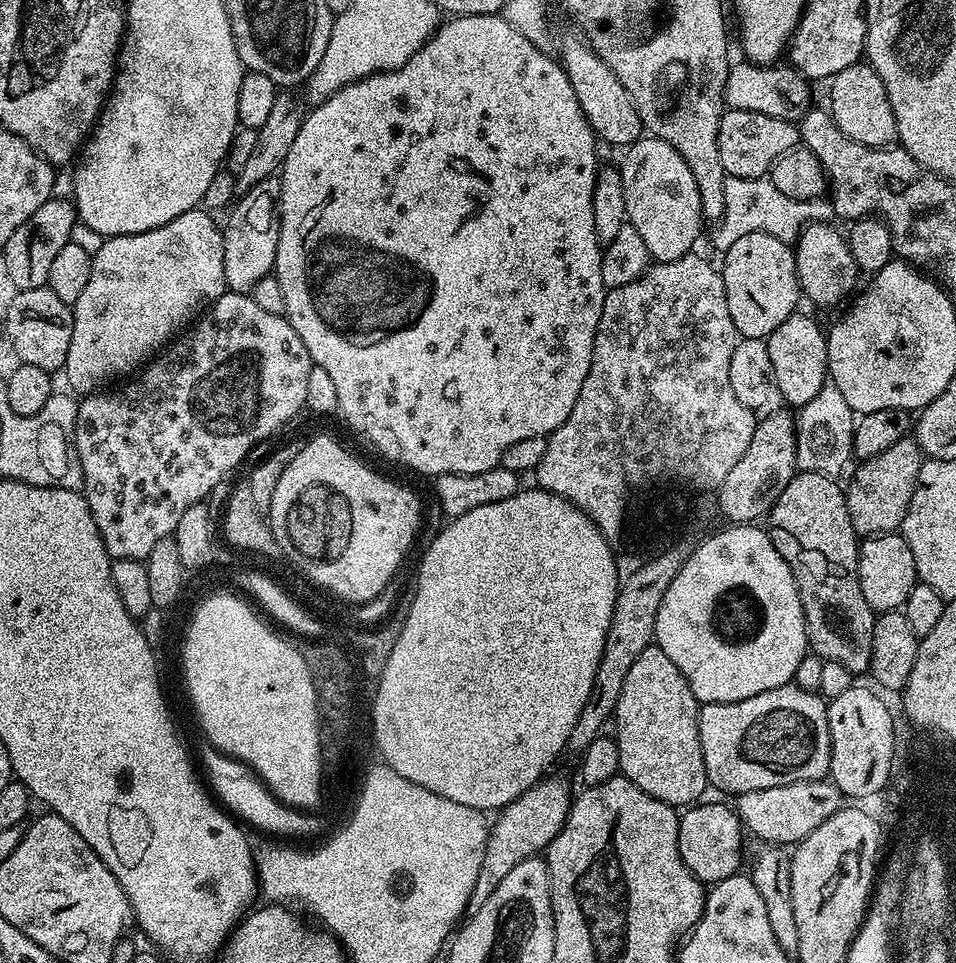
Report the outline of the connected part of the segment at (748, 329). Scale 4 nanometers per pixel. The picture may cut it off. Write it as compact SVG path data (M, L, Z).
M745 231L743 234L737 235L736 241L727 248L723 253L724 264L722 263L722 275L724 278L724 285L726 286L726 302L730 306L730 318L734 322L737 333L745 340L762 340L767 341L770 334L774 334L774 330L778 330L778 326L782 326L782 322L786 322L786 318L790 318L792 313L797 311L799 300L802 300L802 293L800 291L800 283L796 277L796 254L789 245L783 244L778 238L774 238L765 232L749 232Z

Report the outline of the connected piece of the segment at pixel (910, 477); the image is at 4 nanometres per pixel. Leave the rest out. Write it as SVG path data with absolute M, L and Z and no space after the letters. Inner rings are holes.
M907 436L889 445L882 454L861 461L846 486L847 510L857 535L867 538L897 531L904 521L906 510L913 501L916 478L924 461L924 453L913 437Z

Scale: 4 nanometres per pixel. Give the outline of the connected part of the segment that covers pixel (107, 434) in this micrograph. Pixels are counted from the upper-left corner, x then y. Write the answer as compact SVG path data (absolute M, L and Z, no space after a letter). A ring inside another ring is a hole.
M226 290L183 335L173 339L155 359L145 364L135 378L116 386L121 386L121 388L97 390L85 395L76 405L74 443L78 462L82 466L84 475L82 495L84 501L90 506L90 514L98 526L98 534L102 538L109 556L113 560L130 558L131 560L147 561L150 550L154 550L154 546L158 546L158 542L169 539L175 533L182 514L186 514L186 510L190 510L190 506L207 501L209 499L207 496L223 482L224 475L234 471L243 462L244 455L259 440L274 435L287 420L292 420L300 411L302 413L305 411L306 381L310 379L310 370L313 367L306 346L302 346L302 338L298 338L298 334L294 334L294 326L290 326L290 322L284 316L269 314L268 311L262 310L262 306L258 306L258 302L254 302L251 295Z

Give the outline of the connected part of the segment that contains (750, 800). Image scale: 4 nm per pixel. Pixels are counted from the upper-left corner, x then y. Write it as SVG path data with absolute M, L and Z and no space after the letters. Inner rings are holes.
M831 779L794 782L786 786L770 786L766 790L750 790L735 797L734 807L740 822L749 833L768 846L795 846L812 833L826 818L842 806L842 794Z

